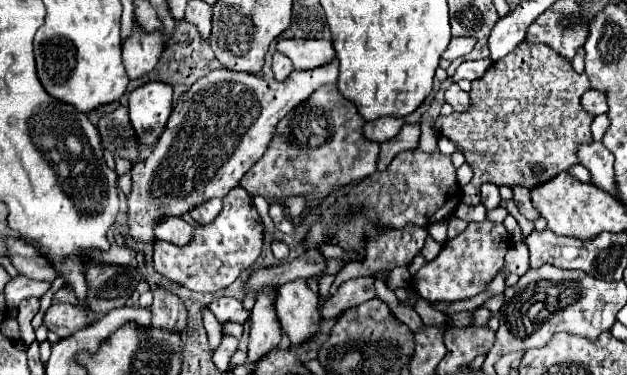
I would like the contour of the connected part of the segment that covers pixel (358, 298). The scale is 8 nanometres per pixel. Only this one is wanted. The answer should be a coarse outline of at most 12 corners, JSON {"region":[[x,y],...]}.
{"region":[[374,278],[344,282],[320,312],[336,318],[376,296]]}

